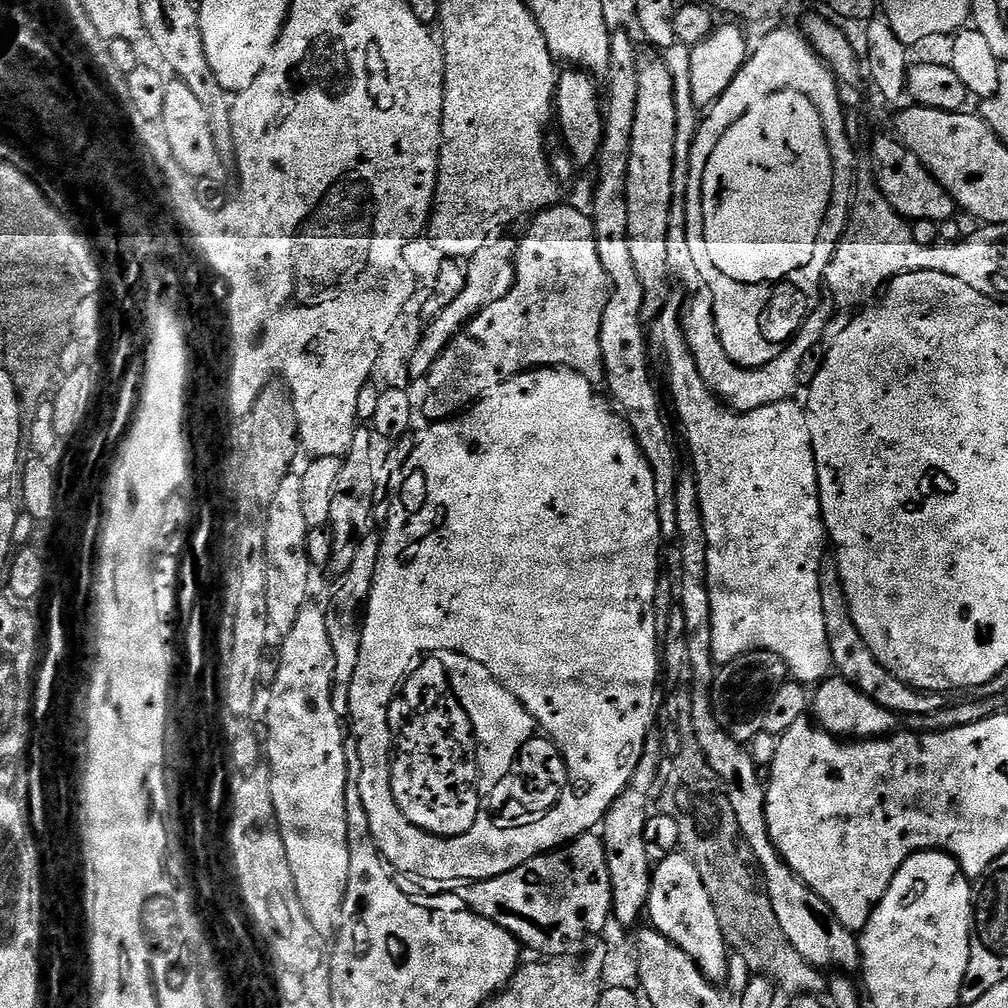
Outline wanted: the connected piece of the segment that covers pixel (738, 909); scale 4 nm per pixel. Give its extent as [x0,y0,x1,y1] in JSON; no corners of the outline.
[702,848,826,993]

